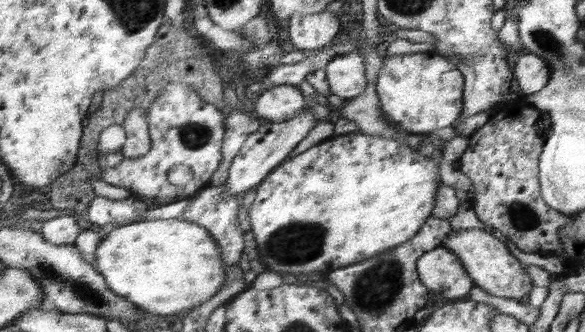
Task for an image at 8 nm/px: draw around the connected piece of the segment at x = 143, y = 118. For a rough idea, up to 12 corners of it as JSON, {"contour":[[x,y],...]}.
{"contour":[[135,110],[123,126],[124,157],[149,155],[154,146],[149,112]]}

